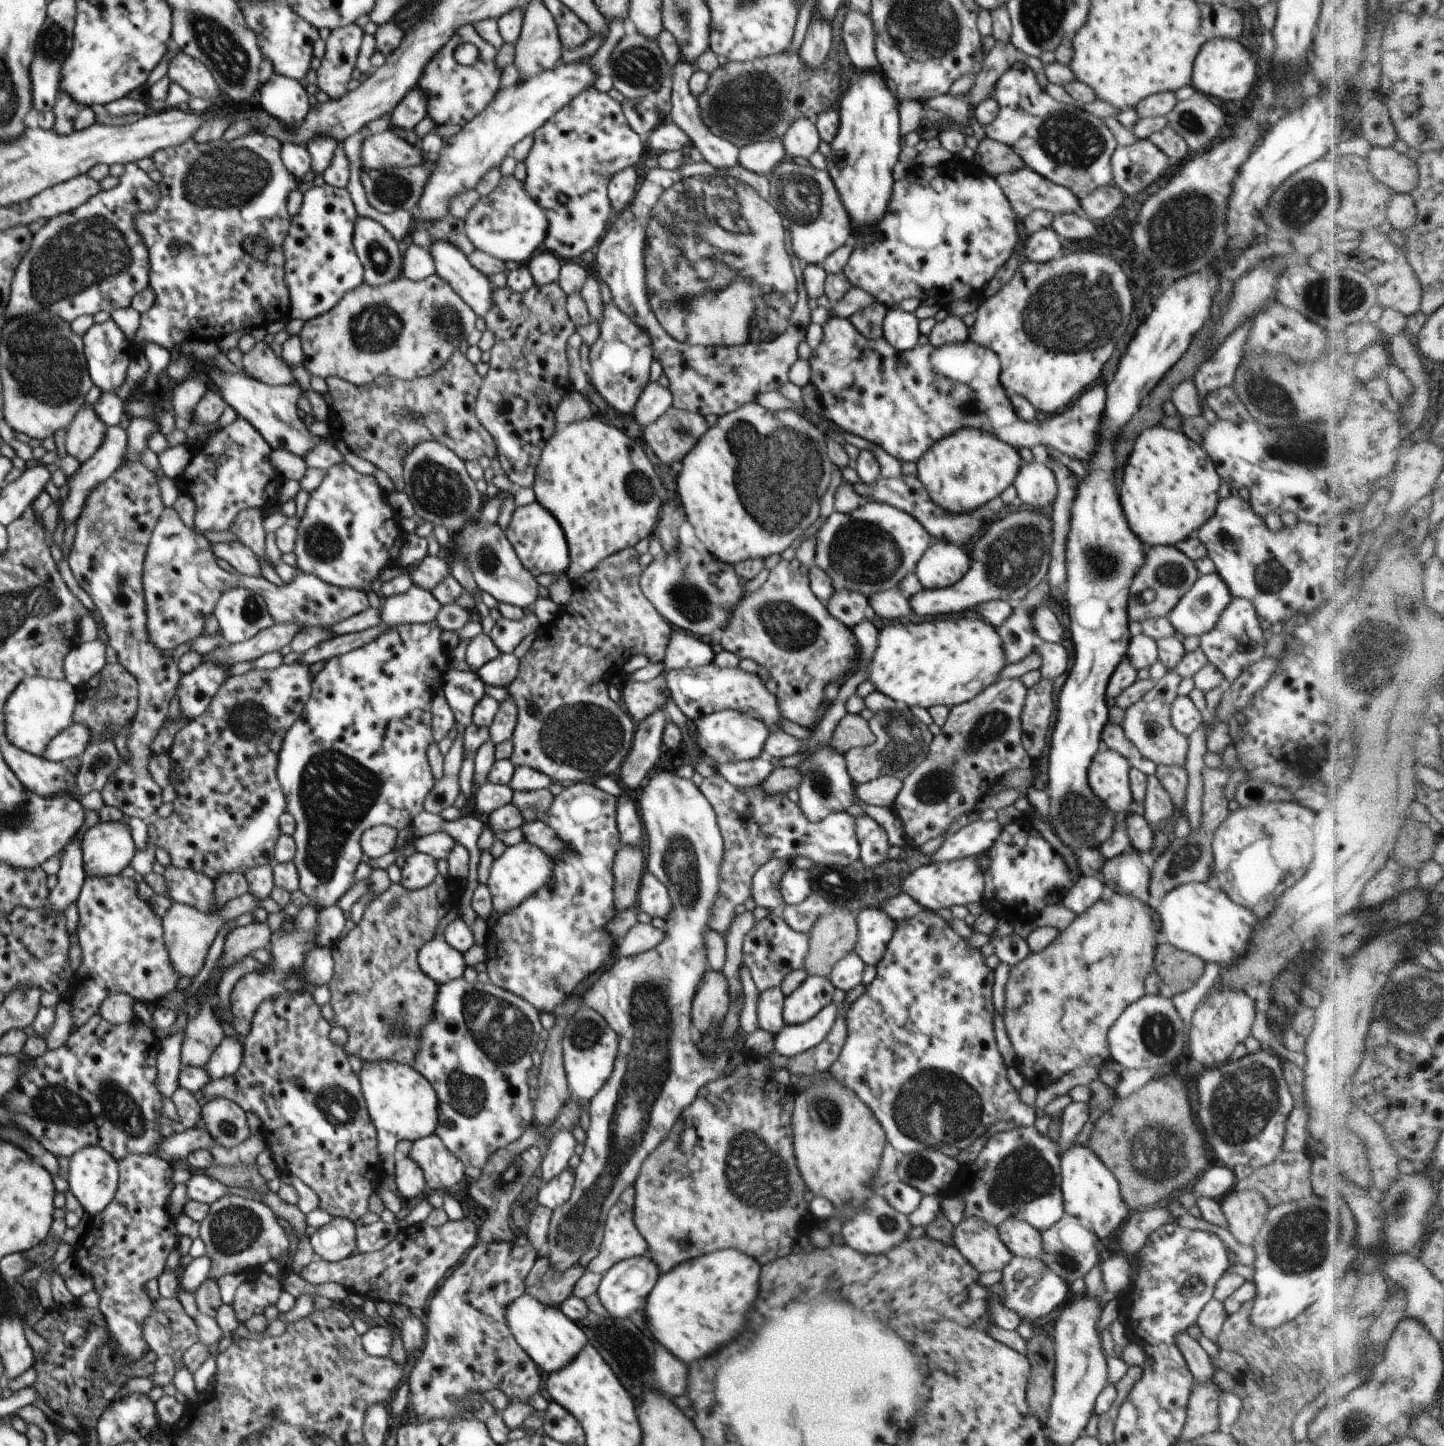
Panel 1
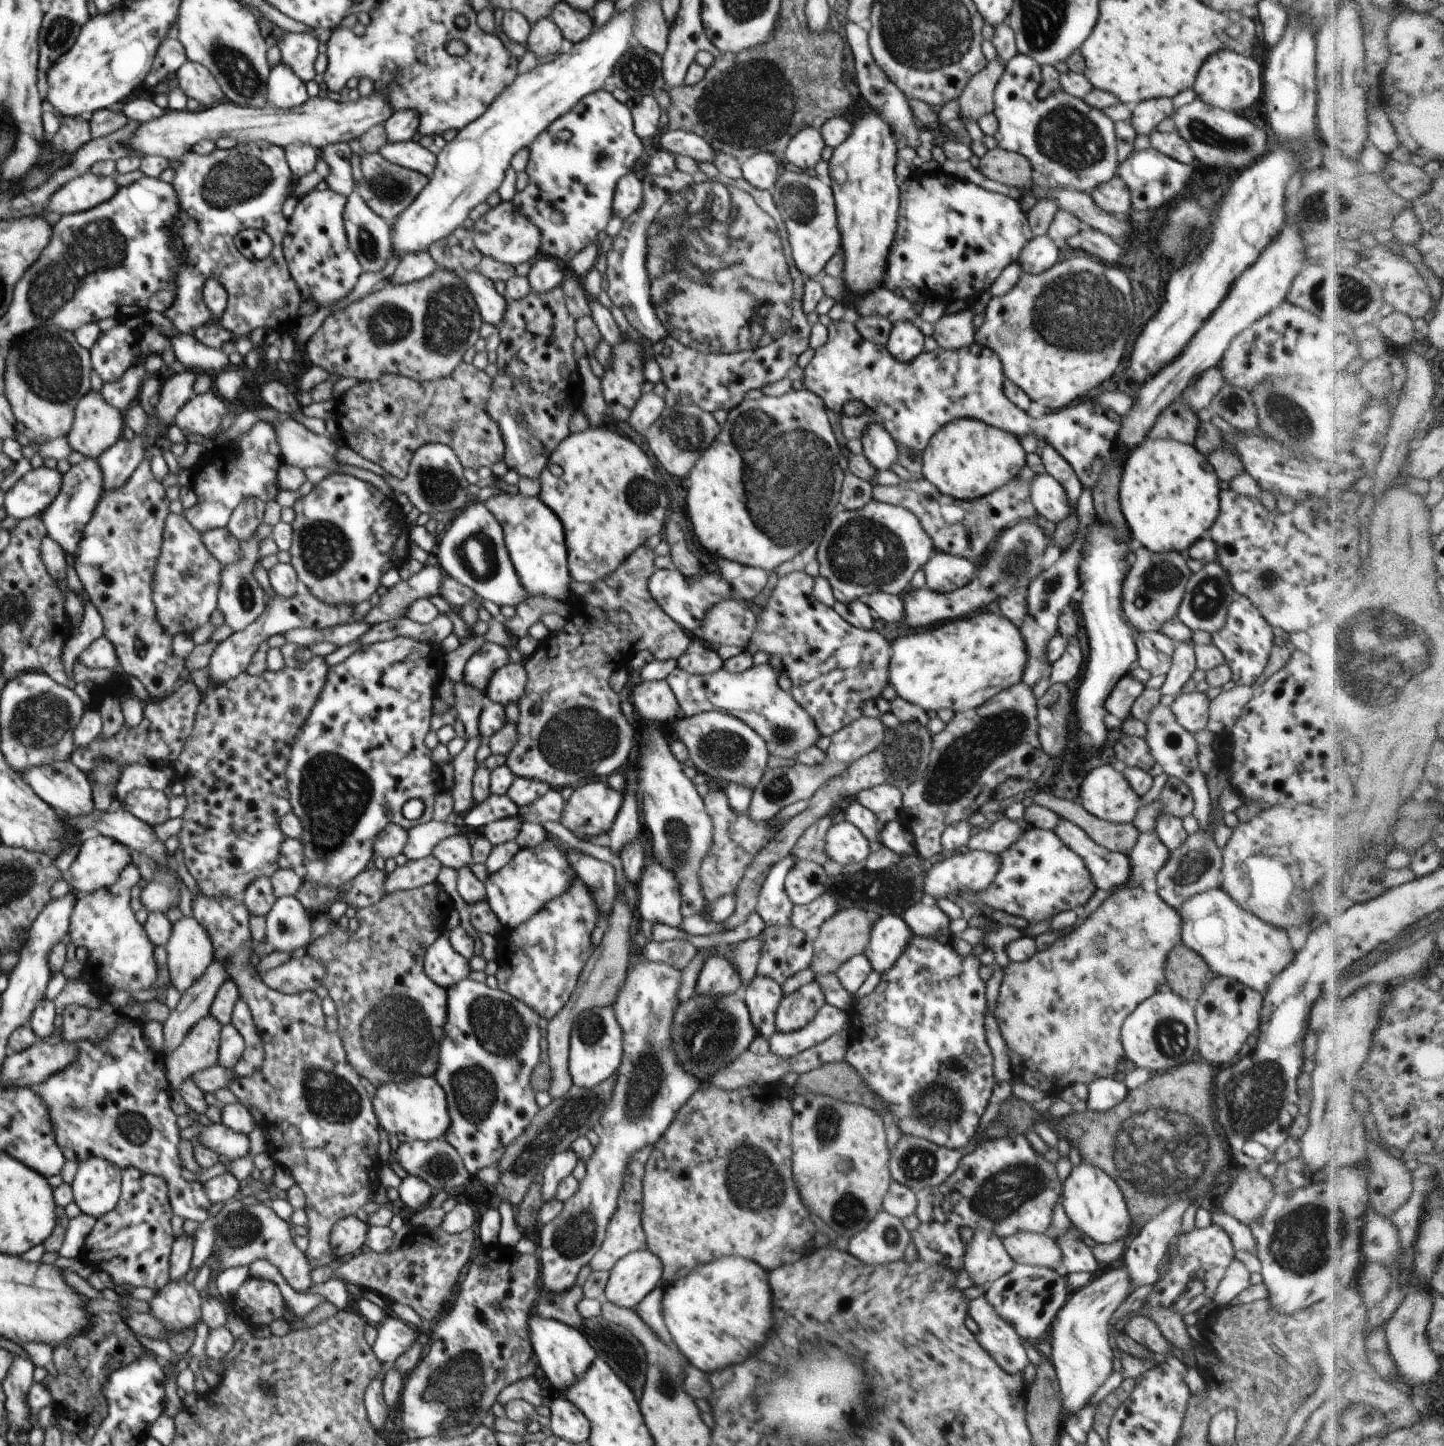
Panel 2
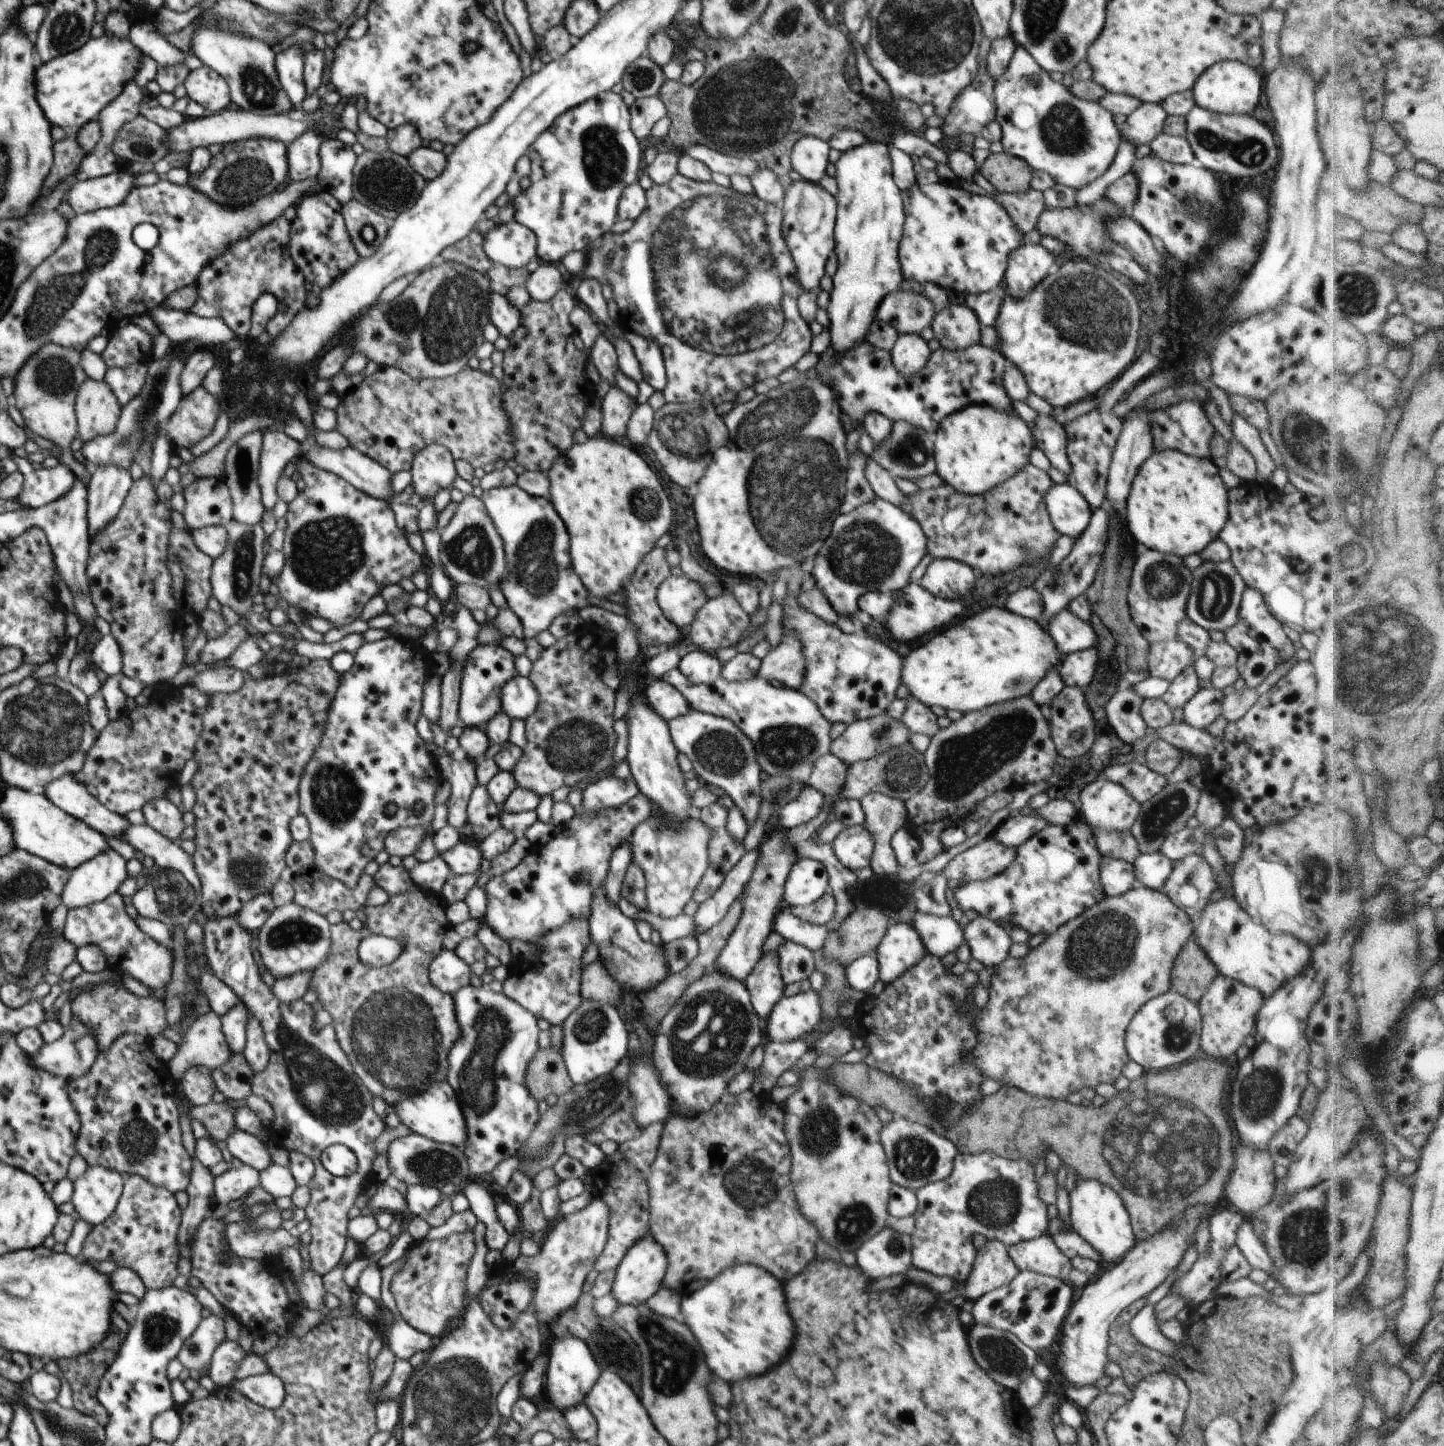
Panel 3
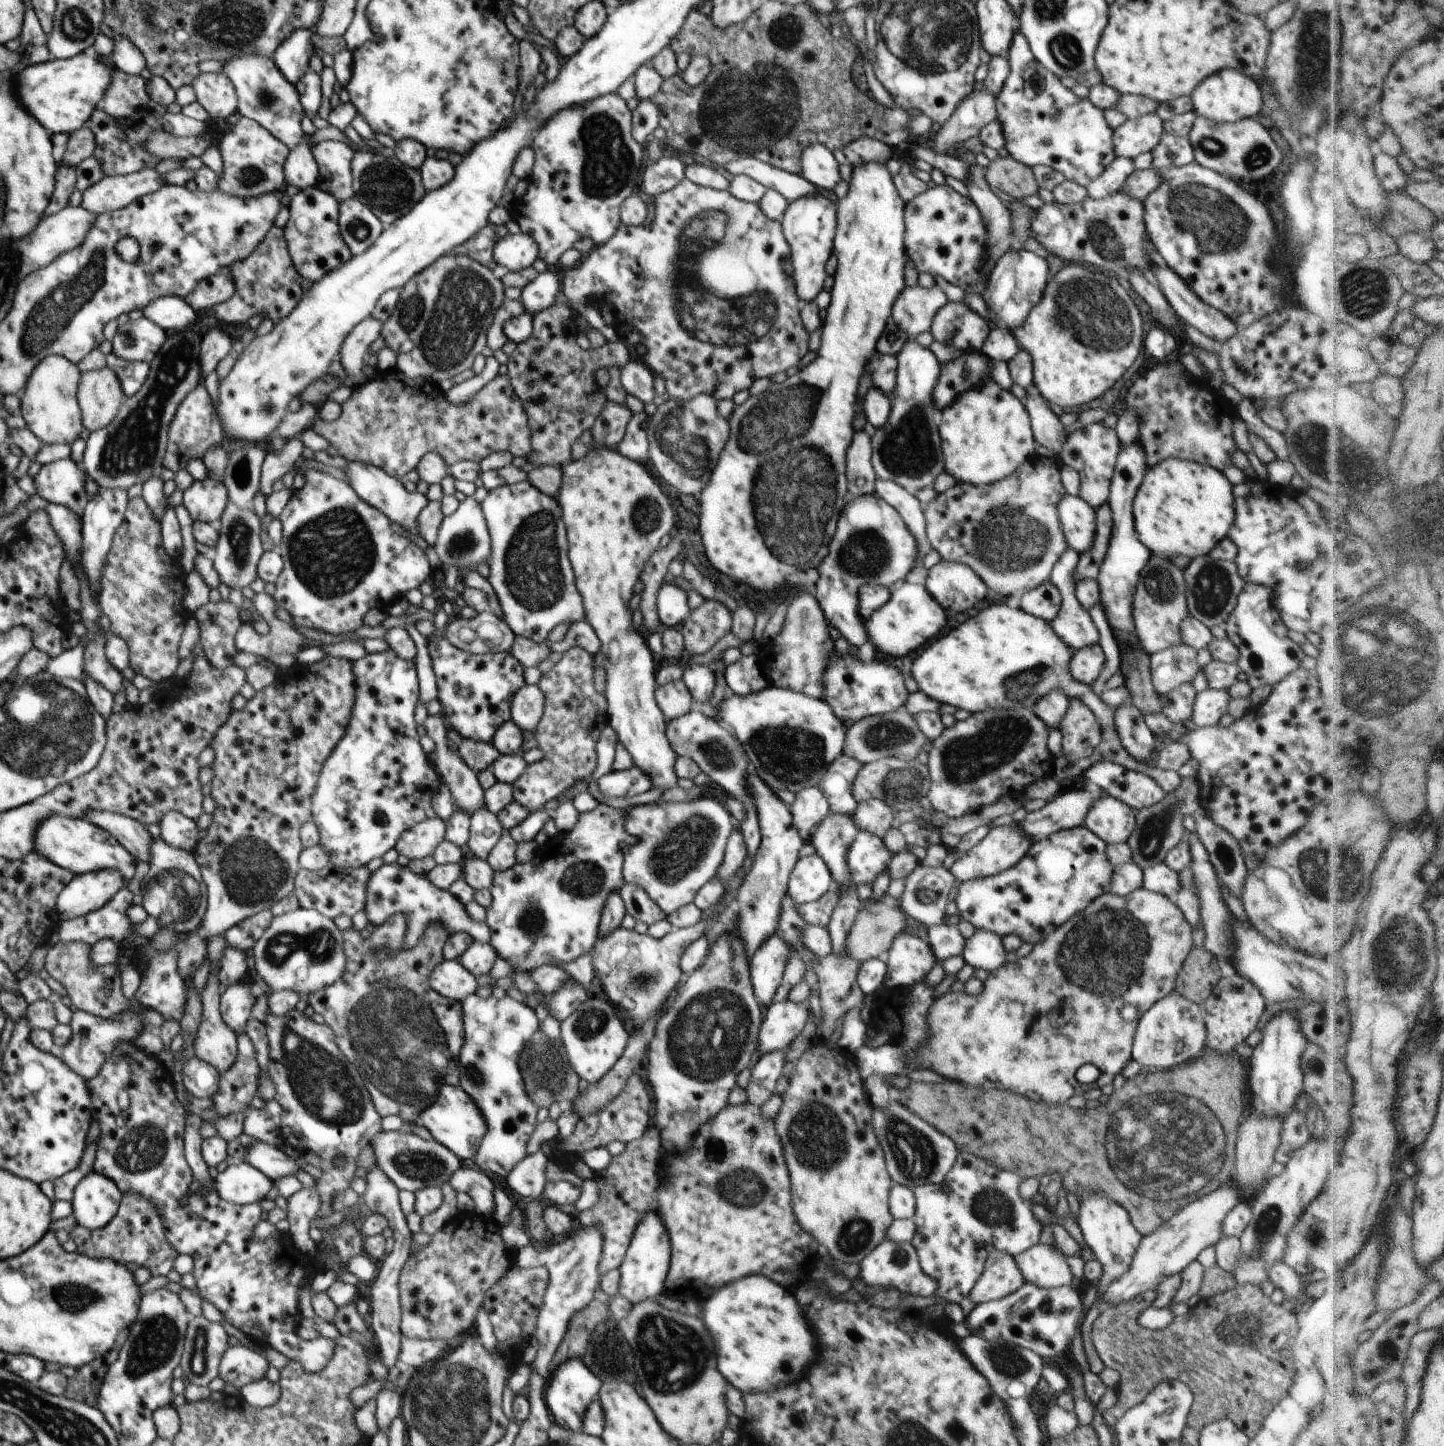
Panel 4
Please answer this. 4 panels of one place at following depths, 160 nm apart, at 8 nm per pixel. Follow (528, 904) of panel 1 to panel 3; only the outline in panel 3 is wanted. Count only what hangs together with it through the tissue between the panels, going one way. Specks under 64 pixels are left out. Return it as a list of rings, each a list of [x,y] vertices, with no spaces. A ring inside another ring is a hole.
[[[608,775],[582,791],[582,805],[576,808],[578,813],[595,813],[602,809],[618,808],[632,800],[640,789],[632,776],[619,777]],[[586,919],[568,921],[559,929],[549,931],[536,943],[541,947],[538,960],[506,966],[509,977],[503,982],[503,993],[535,1014],[537,1019],[544,1018],[551,1025],[561,1025],[584,999],[581,995],[581,958],[590,942],[589,921]]]

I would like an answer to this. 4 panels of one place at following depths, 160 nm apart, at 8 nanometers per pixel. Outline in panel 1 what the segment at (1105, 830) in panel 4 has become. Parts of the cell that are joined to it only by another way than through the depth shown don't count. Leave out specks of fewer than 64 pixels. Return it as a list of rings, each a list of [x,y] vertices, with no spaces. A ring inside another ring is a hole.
[[[1104,746],[1089,766],[1087,775],[1092,792],[1114,814],[1128,814],[1128,806],[1134,801],[1130,769],[1130,763],[1121,754]]]

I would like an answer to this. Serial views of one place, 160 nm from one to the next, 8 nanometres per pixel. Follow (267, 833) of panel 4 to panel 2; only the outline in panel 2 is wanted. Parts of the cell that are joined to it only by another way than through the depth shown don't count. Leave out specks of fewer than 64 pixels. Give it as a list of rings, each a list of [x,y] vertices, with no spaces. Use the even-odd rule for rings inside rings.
[[[314,655],[312,660],[302,666],[302,668],[284,667],[279,671],[265,671],[262,675],[248,675],[246,671],[214,689],[210,689],[201,699],[197,708],[195,721],[192,732],[186,739],[184,748],[172,764],[178,772],[178,781],[183,783],[185,788],[184,795],[188,802],[187,808],[182,815],[183,825],[178,833],[180,847],[185,856],[185,865],[192,878],[196,880],[201,894],[213,899],[229,899],[241,898],[252,881],[264,877],[270,879],[271,876],[279,869],[279,856],[281,844],[287,839],[287,836],[281,829],[281,818],[290,812],[291,796],[289,793],[289,782],[286,772],[291,748],[293,747],[297,732],[305,723],[305,720],[310,716],[311,710],[314,708],[316,701],[319,699],[320,693],[327,681],[330,666],[327,665],[325,657]]]

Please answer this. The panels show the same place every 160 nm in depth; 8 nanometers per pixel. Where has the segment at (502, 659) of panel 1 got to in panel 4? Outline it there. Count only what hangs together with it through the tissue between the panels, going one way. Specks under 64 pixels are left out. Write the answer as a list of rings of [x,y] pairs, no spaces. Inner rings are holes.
[[[524,685],[511,702],[511,720],[518,728],[534,734],[543,717],[545,694],[538,685]]]

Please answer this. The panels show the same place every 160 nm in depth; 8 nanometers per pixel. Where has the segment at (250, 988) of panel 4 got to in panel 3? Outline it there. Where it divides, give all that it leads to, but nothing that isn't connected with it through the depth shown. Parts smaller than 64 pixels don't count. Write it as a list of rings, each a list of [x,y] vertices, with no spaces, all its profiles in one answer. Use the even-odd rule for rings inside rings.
[[[240,1000],[235,1007],[221,1016],[221,1029],[232,1054],[243,1052],[245,1047],[245,1030],[250,1016],[248,1009]]]

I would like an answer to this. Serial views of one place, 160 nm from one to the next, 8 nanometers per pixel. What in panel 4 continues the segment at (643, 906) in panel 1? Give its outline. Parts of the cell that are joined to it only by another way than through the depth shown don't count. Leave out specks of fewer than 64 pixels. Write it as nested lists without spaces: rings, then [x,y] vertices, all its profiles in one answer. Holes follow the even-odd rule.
[[[708,797],[692,802],[658,799],[626,808],[624,828],[633,839],[623,850],[623,880],[644,889],[667,914],[692,903],[696,893],[717,873],[725,846],[737,824],[726,807]]]

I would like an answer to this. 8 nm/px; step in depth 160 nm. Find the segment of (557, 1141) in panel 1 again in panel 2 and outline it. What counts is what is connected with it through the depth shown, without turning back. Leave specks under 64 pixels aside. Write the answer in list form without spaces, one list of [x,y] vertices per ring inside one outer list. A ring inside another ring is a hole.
[[[570,1148],[567,1151],[554,1155],[549,1160],[548,1166],[543,1172],[543,1184],[541,1185],[541,1193],[544,1202],[555,1198],[557,1188],[563,1178],[574,1174],[574,1168],[581,1165],[576,1153]]]

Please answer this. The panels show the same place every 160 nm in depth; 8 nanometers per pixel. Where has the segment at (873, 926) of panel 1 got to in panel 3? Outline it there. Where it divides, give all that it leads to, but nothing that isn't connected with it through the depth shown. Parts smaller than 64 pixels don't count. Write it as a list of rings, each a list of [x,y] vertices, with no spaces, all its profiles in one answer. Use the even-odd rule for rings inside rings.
[[[893,922],[874,952],[879,962],[879,980],[886,985],[901,977],[927,954],[917,930],[908,924]]]

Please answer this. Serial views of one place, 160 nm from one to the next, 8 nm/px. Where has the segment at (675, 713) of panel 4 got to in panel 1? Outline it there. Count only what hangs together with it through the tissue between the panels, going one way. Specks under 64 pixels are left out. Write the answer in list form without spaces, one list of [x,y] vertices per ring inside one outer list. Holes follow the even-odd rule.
[[[663,675],[651,681],[630,680],[624,685],[620,689],[622,706],[634,720],[643,721],[660,709],[666,711],[670,692]]]

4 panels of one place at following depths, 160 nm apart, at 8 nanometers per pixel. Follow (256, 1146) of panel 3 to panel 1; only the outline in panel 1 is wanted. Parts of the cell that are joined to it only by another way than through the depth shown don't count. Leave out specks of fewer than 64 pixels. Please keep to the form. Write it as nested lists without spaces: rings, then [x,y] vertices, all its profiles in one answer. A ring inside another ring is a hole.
[[[196,1126],[185,1129],[182,1133],[176,1133],[159,1144],[158,1158],[166,1160],[174,1158],[186,1159],[187,1156],[198,1149],[207,1149],[212,1145],[218,1145],[214,1137],[205,1129]]]

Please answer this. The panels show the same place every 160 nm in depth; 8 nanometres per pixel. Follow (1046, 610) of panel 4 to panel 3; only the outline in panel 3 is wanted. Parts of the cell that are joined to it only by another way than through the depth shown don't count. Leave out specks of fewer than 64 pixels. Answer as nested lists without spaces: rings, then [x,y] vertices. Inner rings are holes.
[[[1022,587],[1018,592],[1010,594],[1006,600],[1006,609],[1020,616],[1035,620],[1041,627],[1047,630],[1047,620],[1043,613],[1043,600],[1037,588]]]

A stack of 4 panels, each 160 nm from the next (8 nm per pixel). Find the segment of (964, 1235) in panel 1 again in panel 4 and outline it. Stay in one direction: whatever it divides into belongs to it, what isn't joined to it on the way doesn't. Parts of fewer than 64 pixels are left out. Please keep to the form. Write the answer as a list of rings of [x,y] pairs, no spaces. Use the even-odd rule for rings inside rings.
[[[996,1249],[985,1260],[980,1278],[969,1292],[975,1305],[1001,1299],[1016,1292],[1025,1283],[1015,1257]]]

